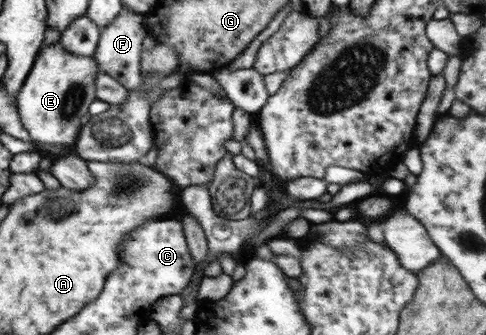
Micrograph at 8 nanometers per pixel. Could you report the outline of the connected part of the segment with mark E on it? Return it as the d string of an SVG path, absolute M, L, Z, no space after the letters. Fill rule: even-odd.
M59 41L43 49L19 95L22 122L36 142L48 147L74 146L78 133L83 133L82 117L88 115L88 105L97 99L97 75L98 63L94 57L70 54Z

